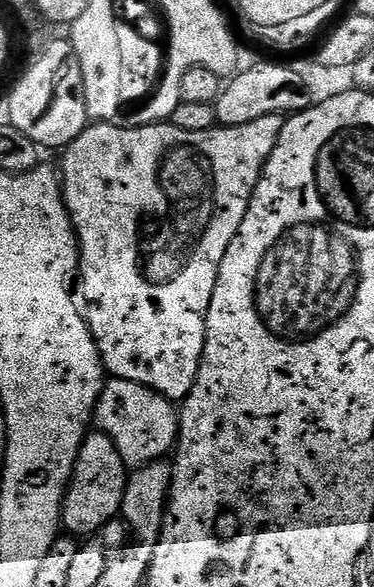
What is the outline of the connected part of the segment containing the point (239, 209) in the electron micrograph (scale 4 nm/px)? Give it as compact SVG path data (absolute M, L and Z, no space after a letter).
M269 115L256 121L248 121L248 125L216 125L204 133L188 133L188 129L175 127L169 121L149 123L143 127L117 127L111 123L94 123L87 126L86 130L80 133L80 137L76 137L70 142L70 146L65 148L62 171L60 167L60 182L62 198L66 200L66 212L70 215L70 222L74 224L75 234L78 235L76 306L92 333L103 368L113 378L136 381L171 401L185 399L192 389L206 344L206 314L210 308L212 293L216 289L220 261L224 261L224 253L228 253L228 245L232 245L244 221L244 213L248 213L250 199L254 196L262 170L265 169L270 154L274 152L274 146L278 144L283 122L283 116Z

